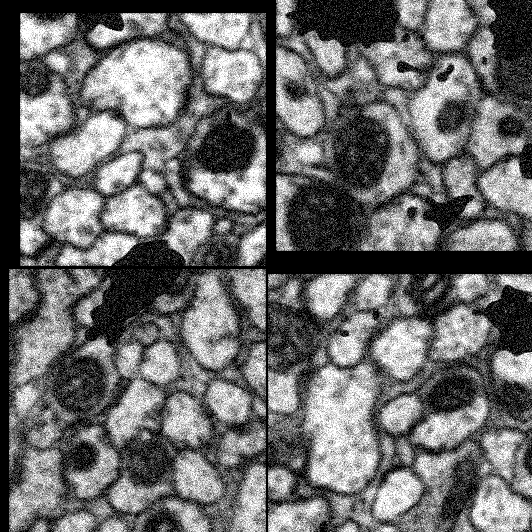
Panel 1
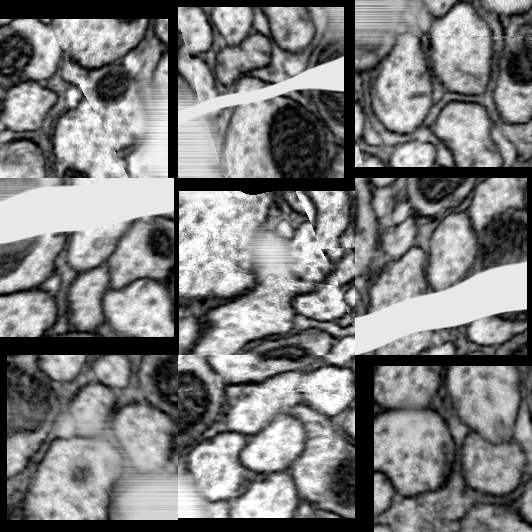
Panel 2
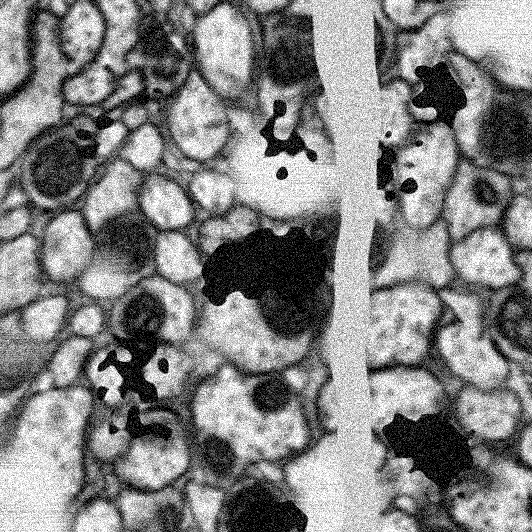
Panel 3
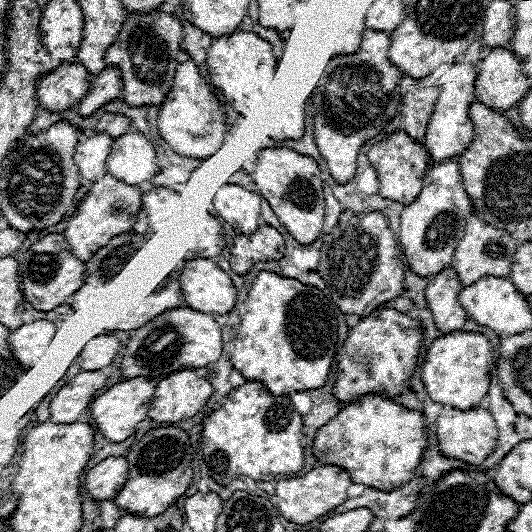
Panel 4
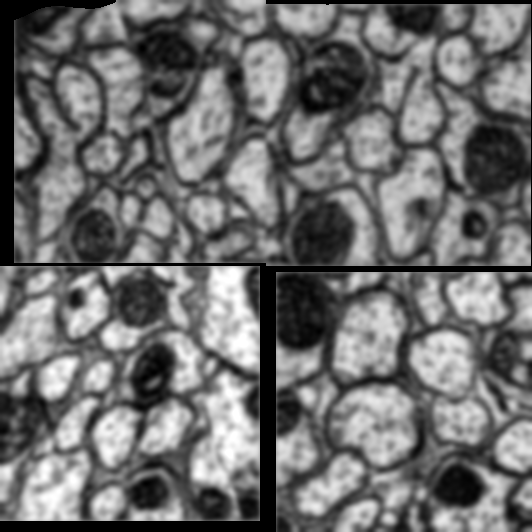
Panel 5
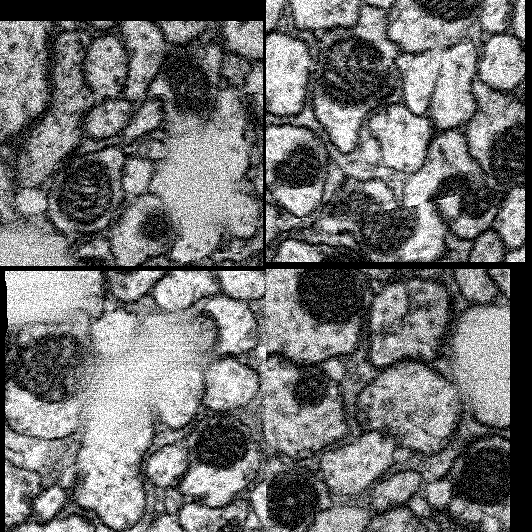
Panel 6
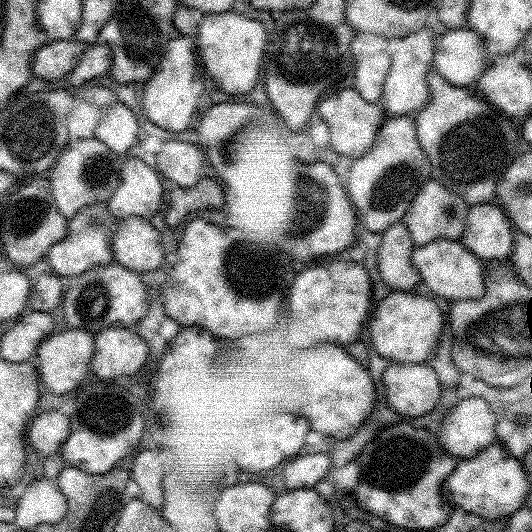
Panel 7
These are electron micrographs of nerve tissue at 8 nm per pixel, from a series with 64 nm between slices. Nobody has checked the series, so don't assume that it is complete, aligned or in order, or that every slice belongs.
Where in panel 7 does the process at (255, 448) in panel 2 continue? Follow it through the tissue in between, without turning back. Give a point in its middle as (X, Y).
(407, 87)

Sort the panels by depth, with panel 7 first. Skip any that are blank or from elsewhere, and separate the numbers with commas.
7, 6, 4, 1, 5, 3, 2

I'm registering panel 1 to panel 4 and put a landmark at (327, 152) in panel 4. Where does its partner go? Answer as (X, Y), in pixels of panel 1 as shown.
(317, 45)

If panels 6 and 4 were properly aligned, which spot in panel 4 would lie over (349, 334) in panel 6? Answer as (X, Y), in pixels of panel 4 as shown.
(323, 368)

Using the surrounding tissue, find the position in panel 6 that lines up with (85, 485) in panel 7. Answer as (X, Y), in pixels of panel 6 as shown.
(206, 519)

